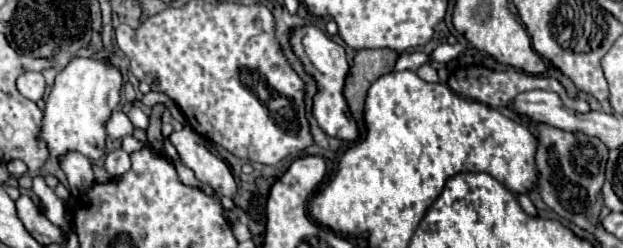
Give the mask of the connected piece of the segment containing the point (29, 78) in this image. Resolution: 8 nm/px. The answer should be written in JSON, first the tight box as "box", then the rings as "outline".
{"box":[16,72,46,102],"outline":[[[24,72],[16,80],[16,86],[18,86],[22,96],[26,96],[28,100],[34,100],[34,102],[40,100],[46,92],[46,82],[44,82],[42,72]]]}

